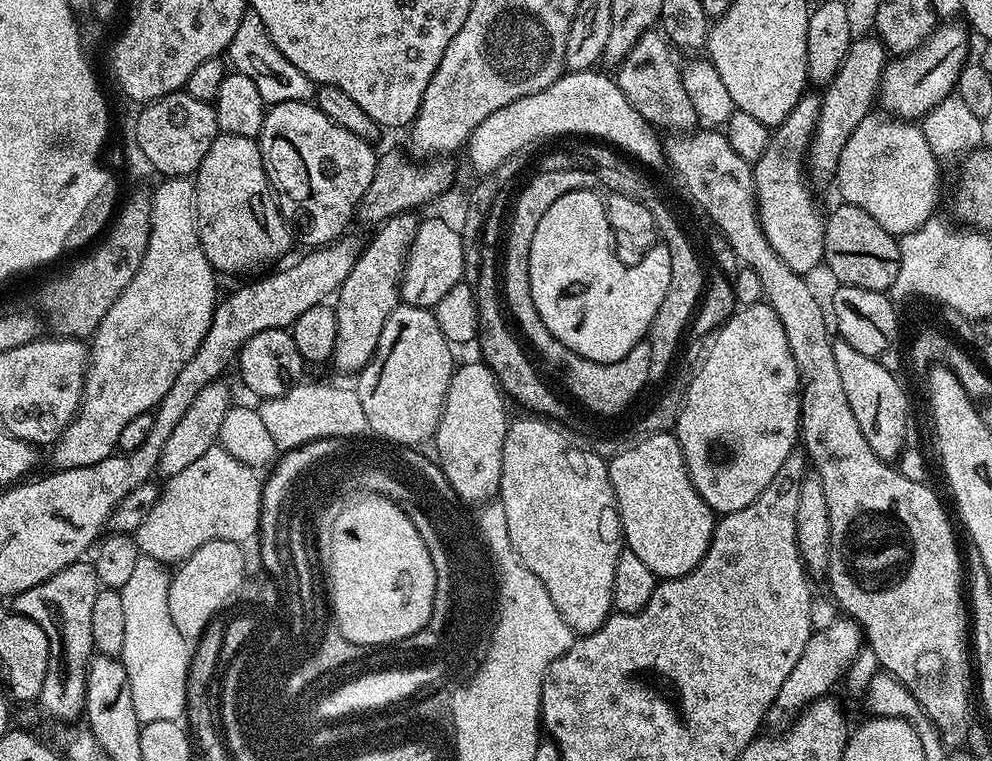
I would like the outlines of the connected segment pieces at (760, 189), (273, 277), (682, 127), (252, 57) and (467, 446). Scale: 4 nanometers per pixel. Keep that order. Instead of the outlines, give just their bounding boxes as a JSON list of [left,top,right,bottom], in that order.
[[753,94,825,274],[153,238,360,430],[615,30,698,133],[226,12,317,106],[434,366,510,503]]

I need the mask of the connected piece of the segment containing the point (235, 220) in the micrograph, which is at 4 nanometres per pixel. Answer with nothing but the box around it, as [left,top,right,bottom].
[192,133,294,274]

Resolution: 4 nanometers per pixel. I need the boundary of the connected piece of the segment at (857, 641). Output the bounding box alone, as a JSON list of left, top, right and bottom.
[764,618,865,732]

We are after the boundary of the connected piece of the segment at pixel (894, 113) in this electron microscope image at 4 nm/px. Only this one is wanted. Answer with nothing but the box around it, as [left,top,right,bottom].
[878,22,970,121]

